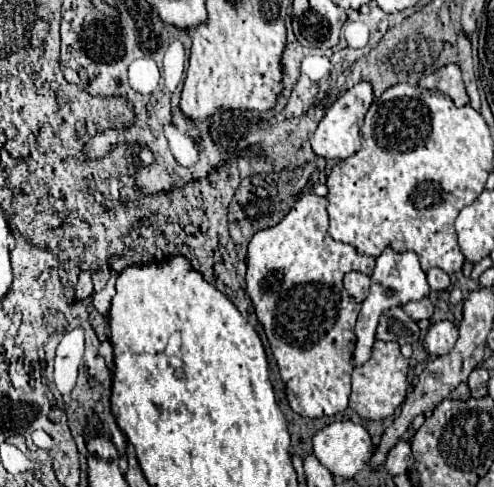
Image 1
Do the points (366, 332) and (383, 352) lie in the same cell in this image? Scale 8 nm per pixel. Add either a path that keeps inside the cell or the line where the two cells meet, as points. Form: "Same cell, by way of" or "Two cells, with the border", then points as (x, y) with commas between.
Two cells, with the border (355, 366), (362, 365), (362, 363), (365, 363), (367, 360), (369, 360), (371, 350), (373, 349), (374, 343), (377, 340)

